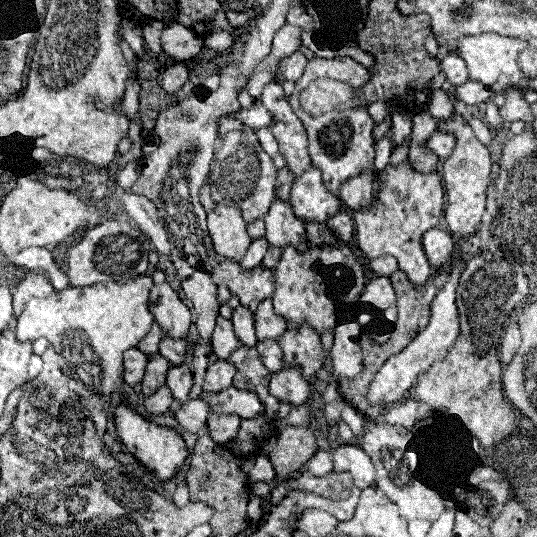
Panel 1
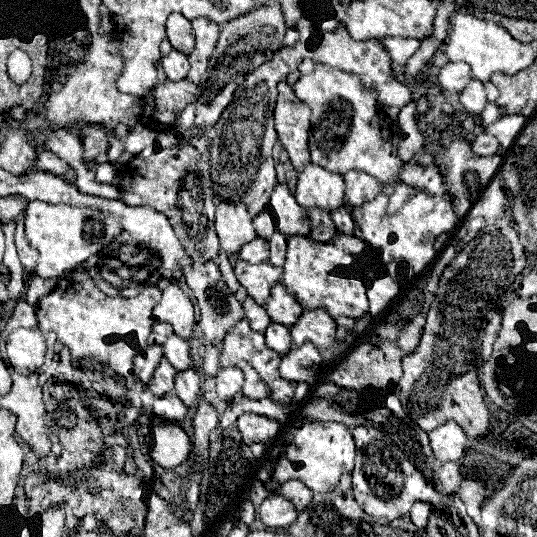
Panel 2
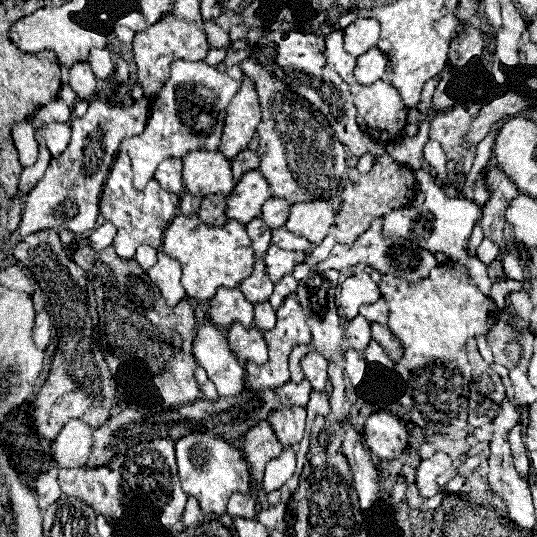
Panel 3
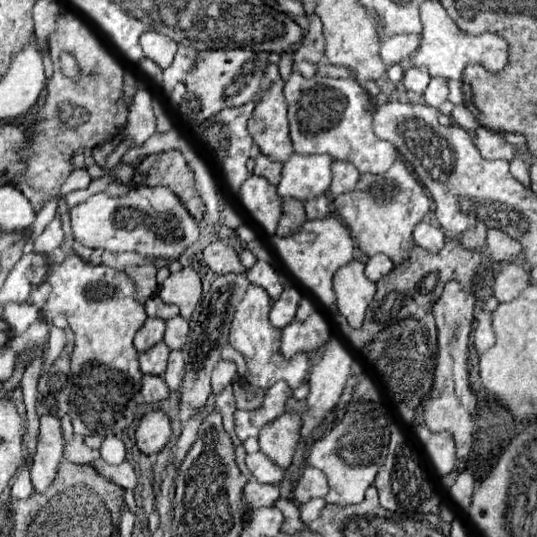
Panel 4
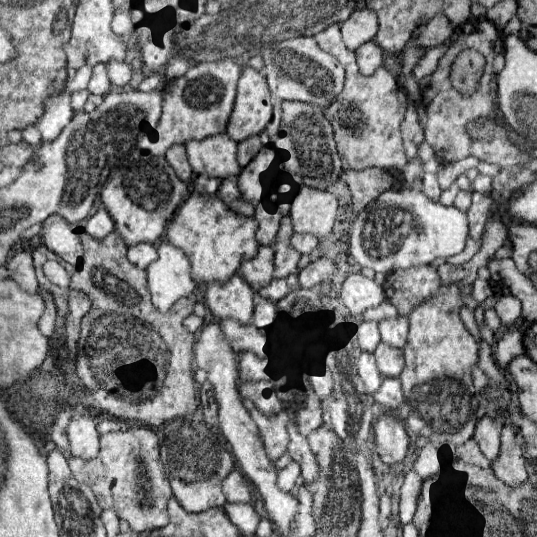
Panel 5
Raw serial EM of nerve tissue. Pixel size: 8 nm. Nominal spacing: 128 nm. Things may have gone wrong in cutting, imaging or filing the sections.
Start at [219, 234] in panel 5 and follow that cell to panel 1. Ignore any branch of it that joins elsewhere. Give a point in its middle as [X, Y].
[310, 287]

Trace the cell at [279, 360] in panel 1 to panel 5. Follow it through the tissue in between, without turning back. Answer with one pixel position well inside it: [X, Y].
[263, 310]

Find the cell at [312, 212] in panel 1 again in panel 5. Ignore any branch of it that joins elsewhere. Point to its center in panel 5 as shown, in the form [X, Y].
[215, 157]

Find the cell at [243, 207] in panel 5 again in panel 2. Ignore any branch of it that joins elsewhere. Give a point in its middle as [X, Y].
[322, 229]

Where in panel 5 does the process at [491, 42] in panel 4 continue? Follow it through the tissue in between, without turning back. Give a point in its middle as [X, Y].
[92, 42]

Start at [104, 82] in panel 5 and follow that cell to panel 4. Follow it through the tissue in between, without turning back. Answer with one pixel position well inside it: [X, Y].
[436, 94]

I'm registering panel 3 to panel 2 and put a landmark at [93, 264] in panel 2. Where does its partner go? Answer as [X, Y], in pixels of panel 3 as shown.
[436, 256]

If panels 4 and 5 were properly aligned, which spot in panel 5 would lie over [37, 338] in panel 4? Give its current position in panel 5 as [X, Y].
[506, 344]

